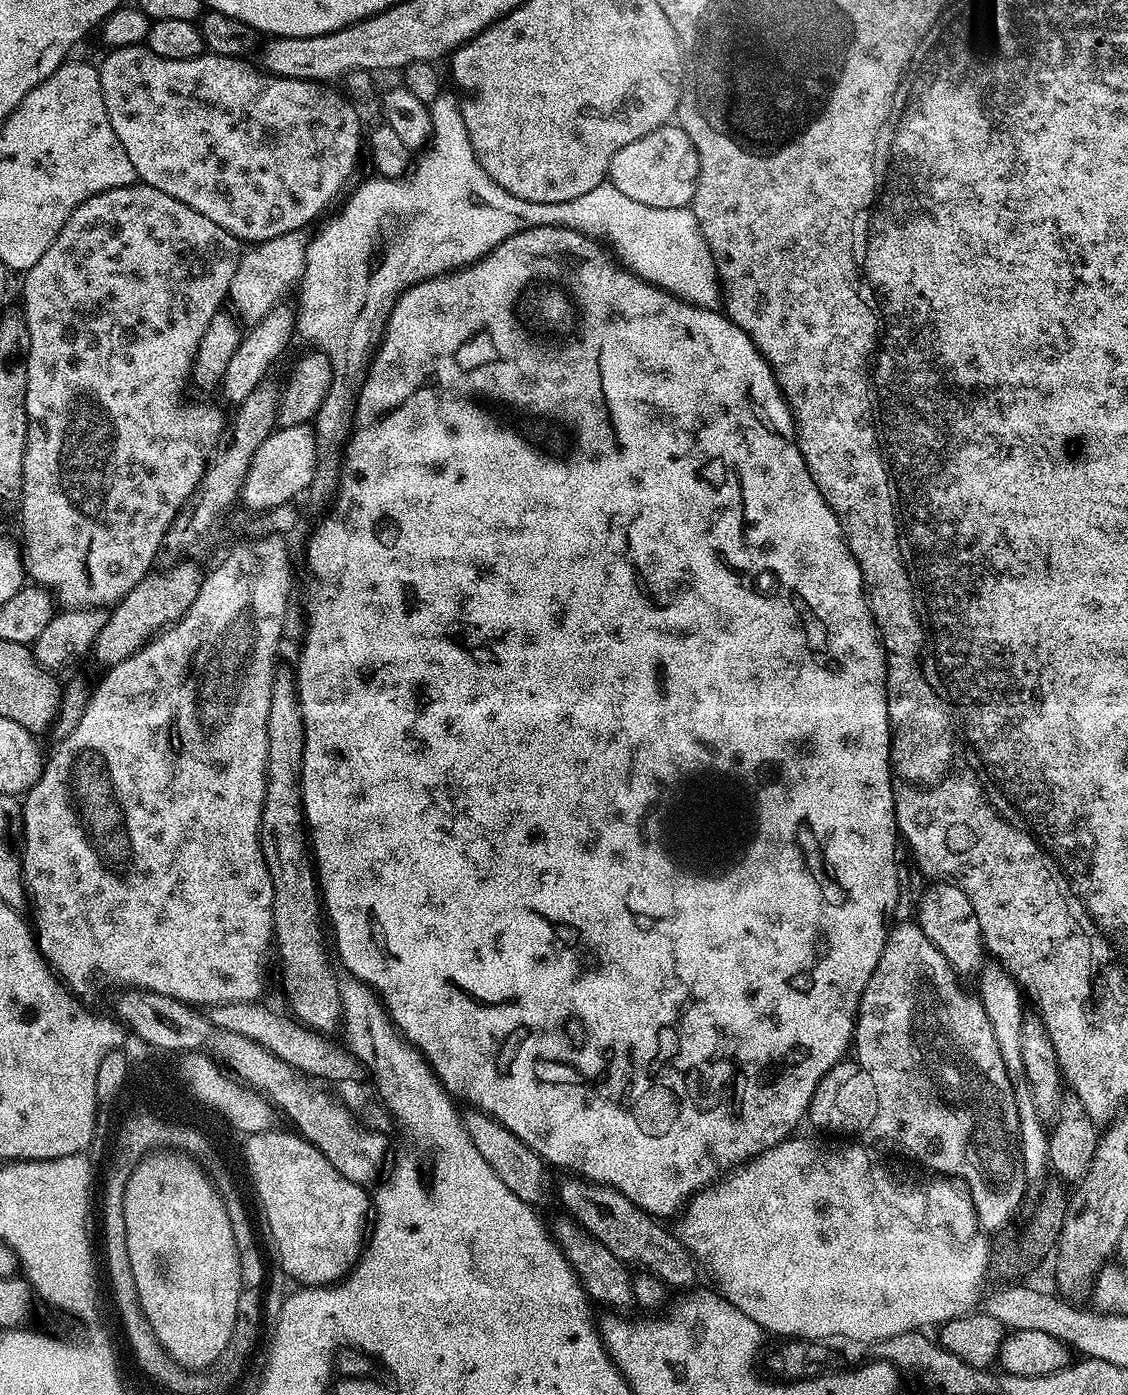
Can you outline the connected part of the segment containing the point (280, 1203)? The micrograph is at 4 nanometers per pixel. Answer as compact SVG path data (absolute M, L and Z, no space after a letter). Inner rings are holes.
M261 1134L248 1136L244 1156L248 1159L248 1172L256 1183L256 1196L264 1207L264 1220L272 1231L280 1264L288 1276L293 1276L300 1286L322 1286L327 1280L347 1277L356 1268L366 1244L364 1223L370 1220L370 1196L363 1187L352 1184L340 1176L315 1145L294 1136Z

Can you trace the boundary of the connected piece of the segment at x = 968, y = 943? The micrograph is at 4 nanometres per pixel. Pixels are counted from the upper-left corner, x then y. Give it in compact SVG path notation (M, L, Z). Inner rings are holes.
M932 882L928 889L920 896L920 909L915 919L920 929L942 950L946 962L950 962L957 973L975 973L981 967L986 956L984 939L980 936L978 914L974 914L974 906L970 906L970 898L957 884L951 882Z

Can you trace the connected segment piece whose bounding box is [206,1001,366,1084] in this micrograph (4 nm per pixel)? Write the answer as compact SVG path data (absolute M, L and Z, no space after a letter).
M255 1001L211 1005L207 1009L206 1020L209 1025L211 1023L216 1028L236 1034L238 1038L258 1043L303 1075L340 1084L365 1079L364 1066L343 1043L338 1044L331 1037L298 1023L293 1017L282 1016L262 1005Z

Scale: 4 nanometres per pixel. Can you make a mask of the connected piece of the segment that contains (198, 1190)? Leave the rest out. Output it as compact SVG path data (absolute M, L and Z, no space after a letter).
M156 1150L133 1167L125 1186L123 1212L130 1268L136 1268L141 1308L158 1342L184 1369L211 1369L230 1338L242 1289L240 1255L223 1198L192 1157L179 1151Z

